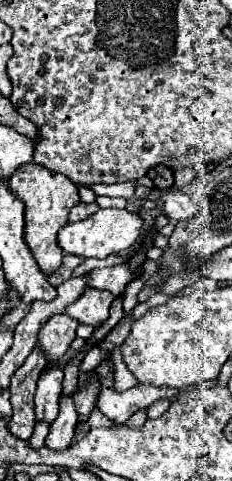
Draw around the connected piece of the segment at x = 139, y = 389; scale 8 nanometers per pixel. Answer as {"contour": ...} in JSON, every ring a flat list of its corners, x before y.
{"contour":[[97,366,95,372,99,374,99,398,97,398,97,408,113,422,113,424,125,424,137,410,151,406,153,402,161,398,173,398,179,396,181,390,173,390,167,386,147,386,147,384,137,384,125,392,117,392,113,388,115,378,113,378,113,368,103,368]]}

